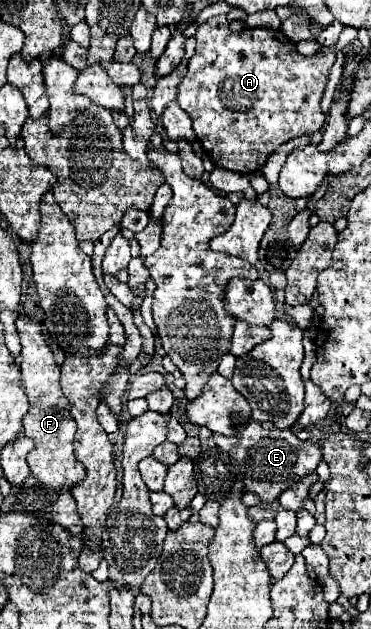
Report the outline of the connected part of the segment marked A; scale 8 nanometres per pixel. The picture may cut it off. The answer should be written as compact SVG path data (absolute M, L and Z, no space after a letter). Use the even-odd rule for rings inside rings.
M214 16L202 24L198 24L196 28L196 52L194 56L188 60L188 72L186 76L182 78L180 86L178 86L178 104L180 108L192 118L192 124L194 124L194 132L204 148L204 152L210 156L210 160L214 162L216 168L224 168L224 170L230 170L230 172L238 172L238 174L252 174L252 172L258 172L262 170L262 166L266 164L268 156L284 142L288 140L294 140L298 136L310 136L314 132L318 132L326 120L322 108L320 108L320 100L322 100L322 94L326 90L326 84L328 84L328 74L330 74L330 68L332 64L336 62L336 54L334 54L334 48L326 48L322 52L316 52L314 56L302 56L298 54L296 50L296 44L292 40L288 40L282 30L270 30L270 28L242 28L240 32L232 32L230 30L230 24L226 20L226 16Z

